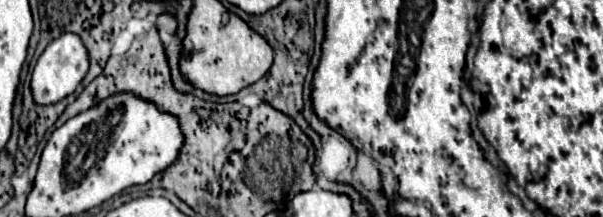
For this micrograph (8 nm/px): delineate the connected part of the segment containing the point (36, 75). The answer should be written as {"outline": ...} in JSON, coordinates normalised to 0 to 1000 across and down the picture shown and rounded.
{"outline":[[[104,152],[98,180],[85,189],[71,253],[65,263],[55,346],[51,346],[51,429],[55,465],[61,484],[88,484],[101,456],[114,447],[128,392],[138,373],[148,318],[148,263],[141,244],[141,207],[134,207],[134,180],[124,152]]]}

